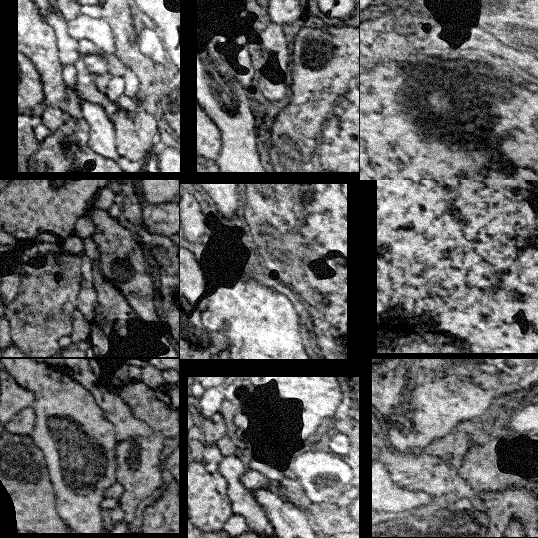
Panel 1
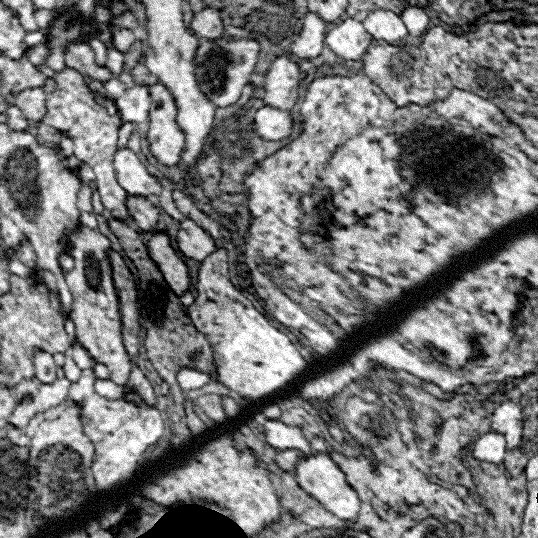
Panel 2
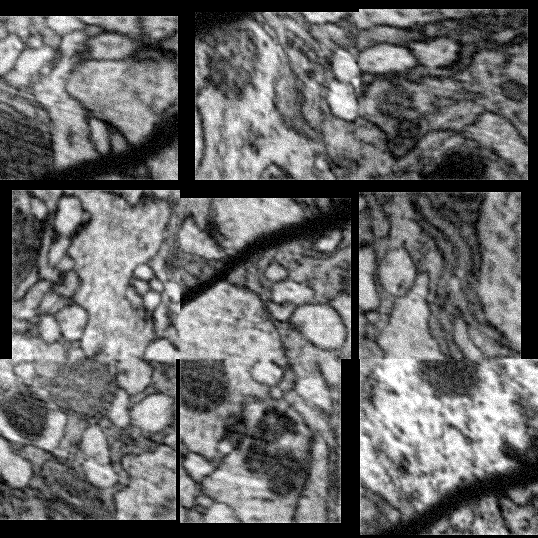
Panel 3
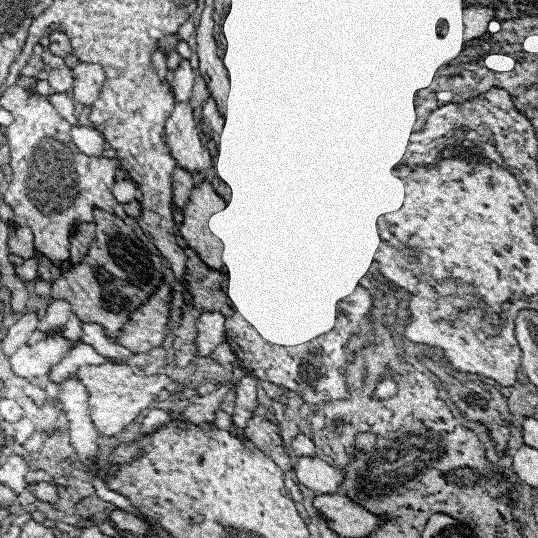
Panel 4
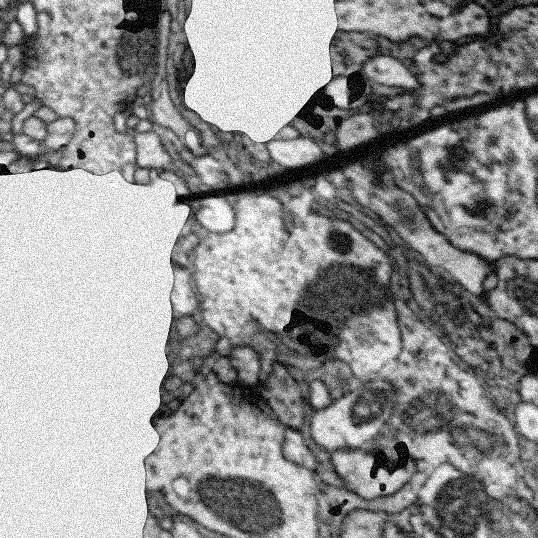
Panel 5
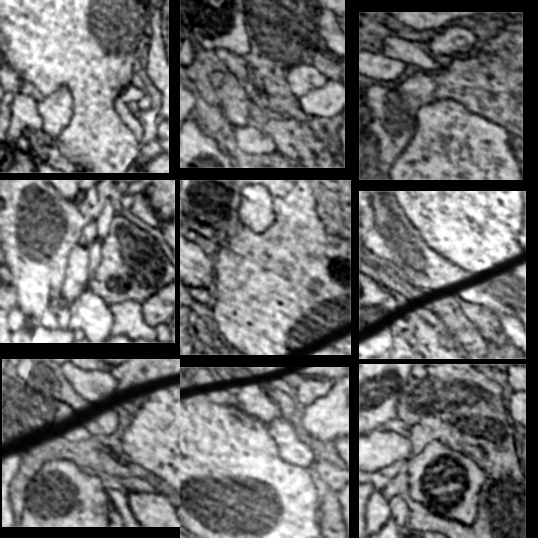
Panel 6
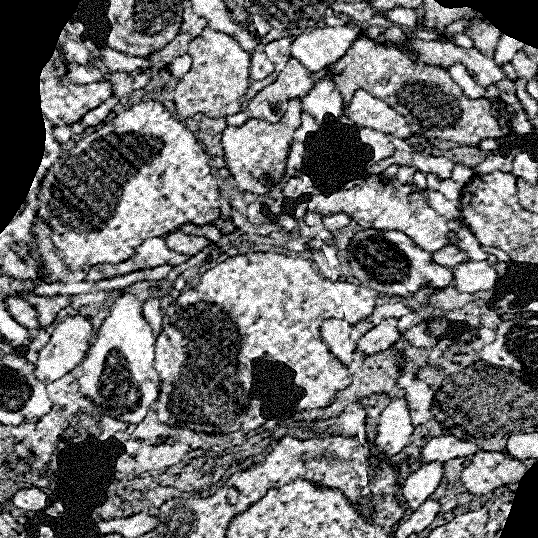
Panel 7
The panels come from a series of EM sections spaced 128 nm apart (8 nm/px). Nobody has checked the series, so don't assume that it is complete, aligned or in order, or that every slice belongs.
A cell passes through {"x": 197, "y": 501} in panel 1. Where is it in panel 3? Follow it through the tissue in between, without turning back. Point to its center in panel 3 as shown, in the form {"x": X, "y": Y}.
{"x": 206, "y": 345}

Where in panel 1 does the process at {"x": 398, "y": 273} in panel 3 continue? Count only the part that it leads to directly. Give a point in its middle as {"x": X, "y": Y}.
{"x": 193, "y": 219}

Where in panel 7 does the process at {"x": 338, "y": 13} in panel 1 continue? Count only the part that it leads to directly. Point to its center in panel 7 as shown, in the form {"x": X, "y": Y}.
{"x": 422, "y": 484}

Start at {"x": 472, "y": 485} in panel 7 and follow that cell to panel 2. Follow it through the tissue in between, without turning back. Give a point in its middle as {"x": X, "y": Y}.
{"x": 331, "y": 4}

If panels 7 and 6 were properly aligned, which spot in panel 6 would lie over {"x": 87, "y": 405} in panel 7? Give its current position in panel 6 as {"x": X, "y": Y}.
{"x": 423, "y": 398}

